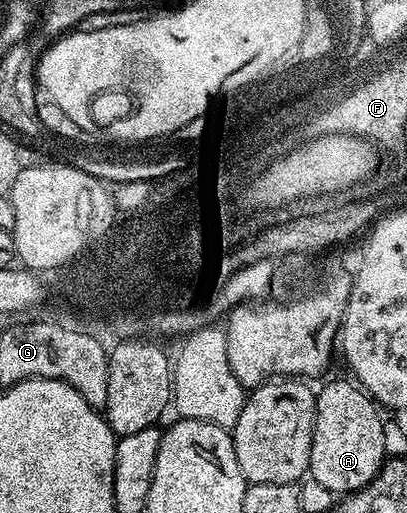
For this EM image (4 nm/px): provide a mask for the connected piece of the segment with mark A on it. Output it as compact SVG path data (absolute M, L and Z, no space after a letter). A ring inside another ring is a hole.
M347 379L325 384L315 396L309 475L332 493L350 493L369 485L385 462L384 416L379 416L380 408L366 391Z

